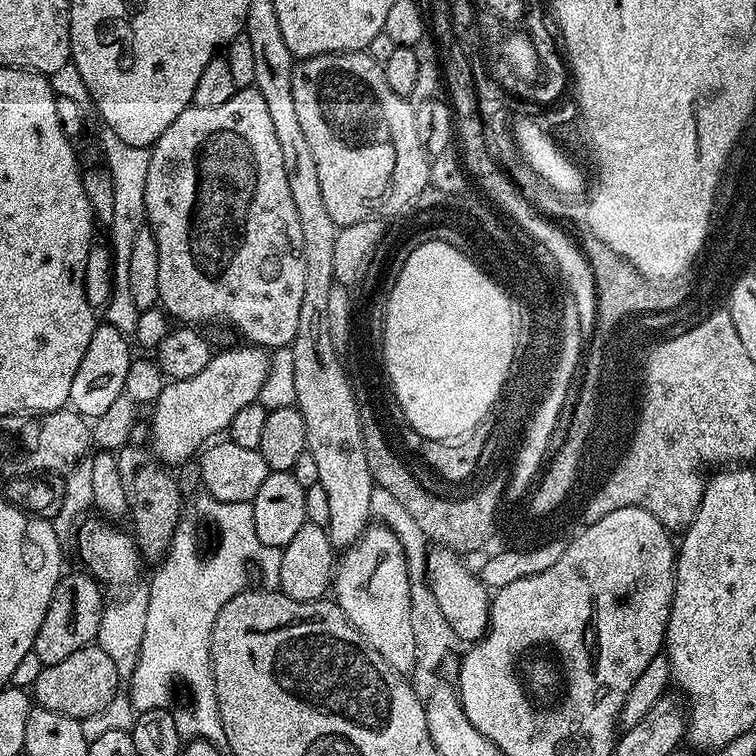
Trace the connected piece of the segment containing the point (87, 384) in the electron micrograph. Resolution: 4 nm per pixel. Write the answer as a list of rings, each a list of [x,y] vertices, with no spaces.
[[[106,322],[97,323],[94,334],[90,338],[90,346],[86,346],[86,354],[70,386],[69,405],[85,418],[99,418],[110,410],[114,398],[124,395],[126,370],[130,370],[134,353],[128,349],[129,337]]]

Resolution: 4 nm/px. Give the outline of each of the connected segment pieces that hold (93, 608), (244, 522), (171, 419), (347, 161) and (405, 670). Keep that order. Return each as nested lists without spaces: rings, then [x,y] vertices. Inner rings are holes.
[[[87,571],[72,572],[61,575],[58,586],[54,586],[54,598],[50,598],[50,606],[46,610],[46,618],[38,634],[35,636],[34,653],[43,666],[62,662],[69,654],[93,643],[98,634],[106,599],[100,591],[101,585],[95,576]]]
[[[203,499],[197,502],[196,508],[206,519],[212,520],[213,526],[220,531],[216,549],[209,556],[203,556],[196,541],[195,526],[188,518],[181,519],[167,554],[155,565],[156,573],[152,581],[148,580],[146,584],[149,590],[146,630],[142,634],[138,662],[126,684],[126,694],[137,713],[149,712],[171,705],[172,687],[176,683],[185,684],[192,699],[192,717],[188,720],[191,735],[223,749],[226,730],[222,730],[214,690],[212,627],[218,618],[218,610],[222,610],[230,598],[249,587],[248,563],[251,560],[256,564],[264,563],[263,587],[279,589],[282,551],[279,548],[265,548],[262,542],[258,542],[251,503]]]
[[[255,346],[243,347],[217,351],[210,358],[206,370],[194,374],[194,378],[165,383],[162,394],[158,394],[156,403],[150,408],[150,451],[161,464],[179,466],[191,461],[209,441],[227,433],[238,410],[261,399],[260,391],[268,380],[269,353]]]
[[[367,51],[362,52],[331,52],[325,56],[303,57],[293,67],[292,85],[294,86],[294,110],[298,113],[298,122],[302,126],[302,135],[306,138],[311,152],[314,154],[314,163],[318,165],[318,183],[322,186],[322,199],[330,218],[334,218],[337,226],[362,222],[373,218],[389,218],[396,216],[403,208],[408,208],[417,203],[419,195],[422,194],[421,185],[424,183],[425,167],[423,166],[423,156],[415,145],[418,137],[418,129],[414,126],[415,107],[405,97],[394,94],[390,91],[390,82],[386,82],[384,66],[379,64],[373,56],[369,56]]]
[[[380,522],[369,523],[364,533],[349,548],[343,549],[335,561],[334,603],[344,611],[364,641],[378,650],[389,666],[401,674],[412,674],[416,662],[413,623],[410,620],[410,588],[403,544],[391,529]]]

